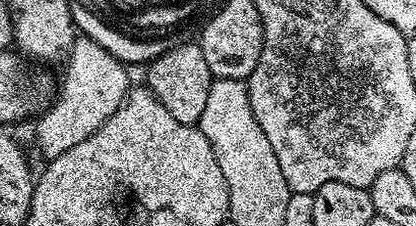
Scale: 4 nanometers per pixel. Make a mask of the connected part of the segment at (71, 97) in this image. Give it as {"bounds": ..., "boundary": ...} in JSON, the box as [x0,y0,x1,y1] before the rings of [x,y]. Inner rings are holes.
{"bounds":[35,35,130,161],"boundary":[[[77,35],[64,66],[64,81],[61,84],[59,81],[51,105],[39,113],[35,121],[36,144],[45,161],[58,158],[58,154],[66,154],[66,150],[70,150],[70,146],[78,146],[78,142],[86,142],[86,138],[90,138],[90,134],[94,134],[94,130],[98,130],[98,126],[118,110],[130,91],[126,64],[84,35]]]}

